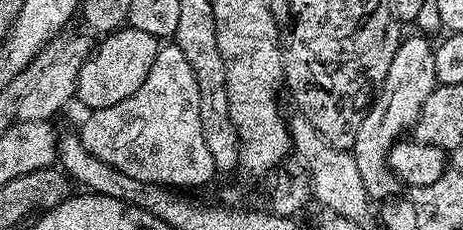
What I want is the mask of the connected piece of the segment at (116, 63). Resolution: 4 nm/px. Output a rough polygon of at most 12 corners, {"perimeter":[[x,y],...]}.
{"perimeter":[[129,26],[103,35],[80,66],[86,110],[116,106],[152,71],[159,37]]}

